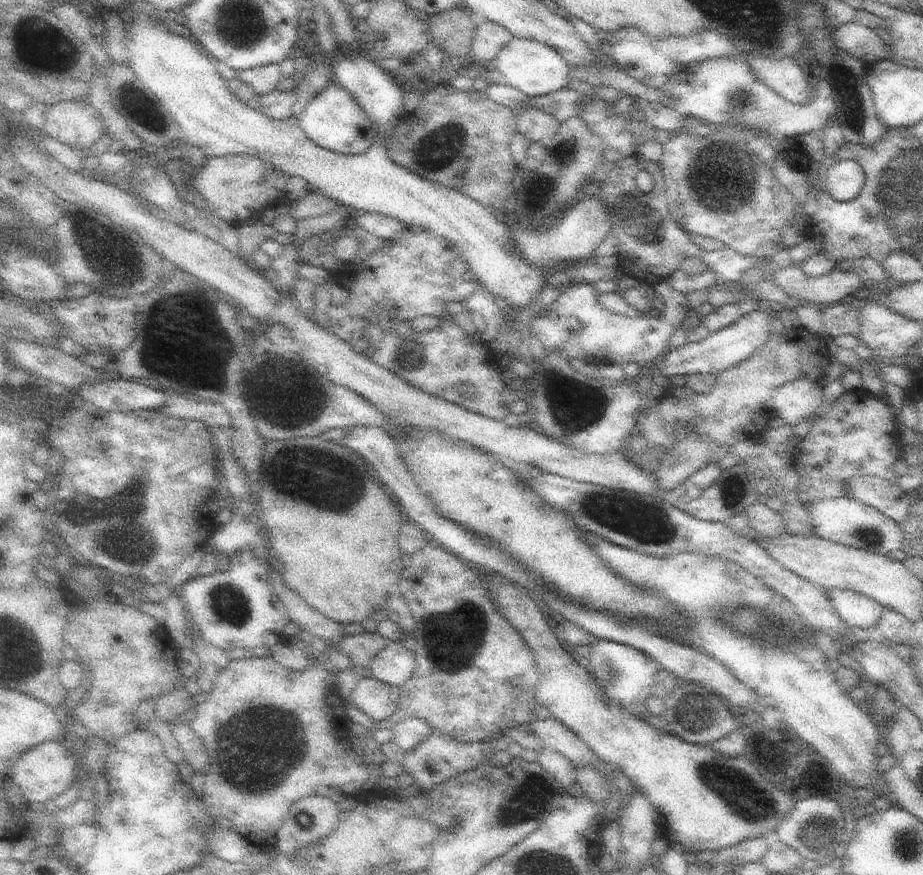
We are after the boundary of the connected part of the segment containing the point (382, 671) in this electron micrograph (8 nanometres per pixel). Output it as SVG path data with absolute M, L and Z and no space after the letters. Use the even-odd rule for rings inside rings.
M388 641L386 648L376 654L368 669L380 682L403 687L416 670L414 653L410 650L410 644Z

